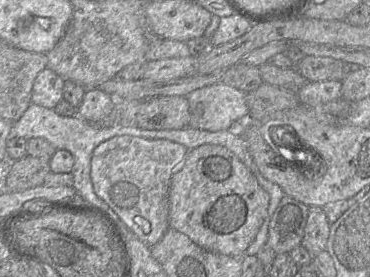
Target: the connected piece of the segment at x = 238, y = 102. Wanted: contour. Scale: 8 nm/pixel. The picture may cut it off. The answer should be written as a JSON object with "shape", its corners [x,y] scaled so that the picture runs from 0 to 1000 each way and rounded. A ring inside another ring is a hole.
{"shape":[[[603,296],[511,336],[511,455],[562,473],[603,473],[670,430],[665,339]]]}

